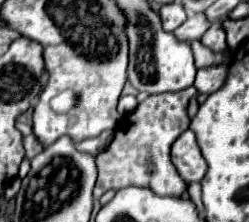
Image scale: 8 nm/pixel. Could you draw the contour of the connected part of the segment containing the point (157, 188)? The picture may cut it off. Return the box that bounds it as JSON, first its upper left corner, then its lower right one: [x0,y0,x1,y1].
[94,86,196,198]

